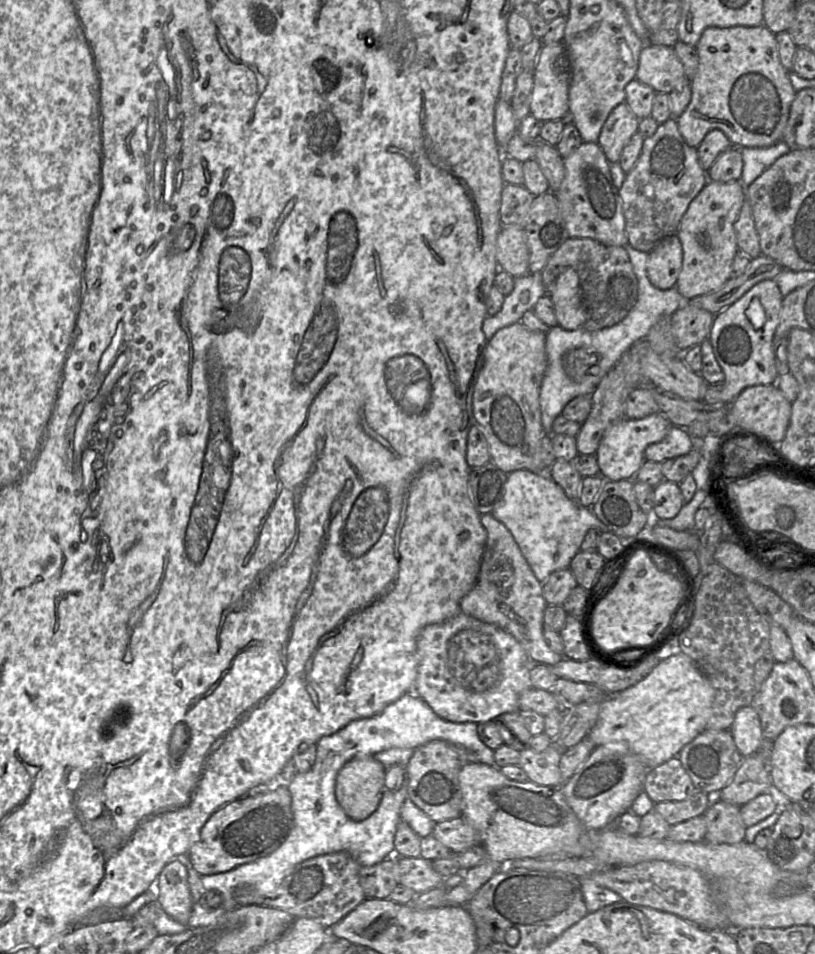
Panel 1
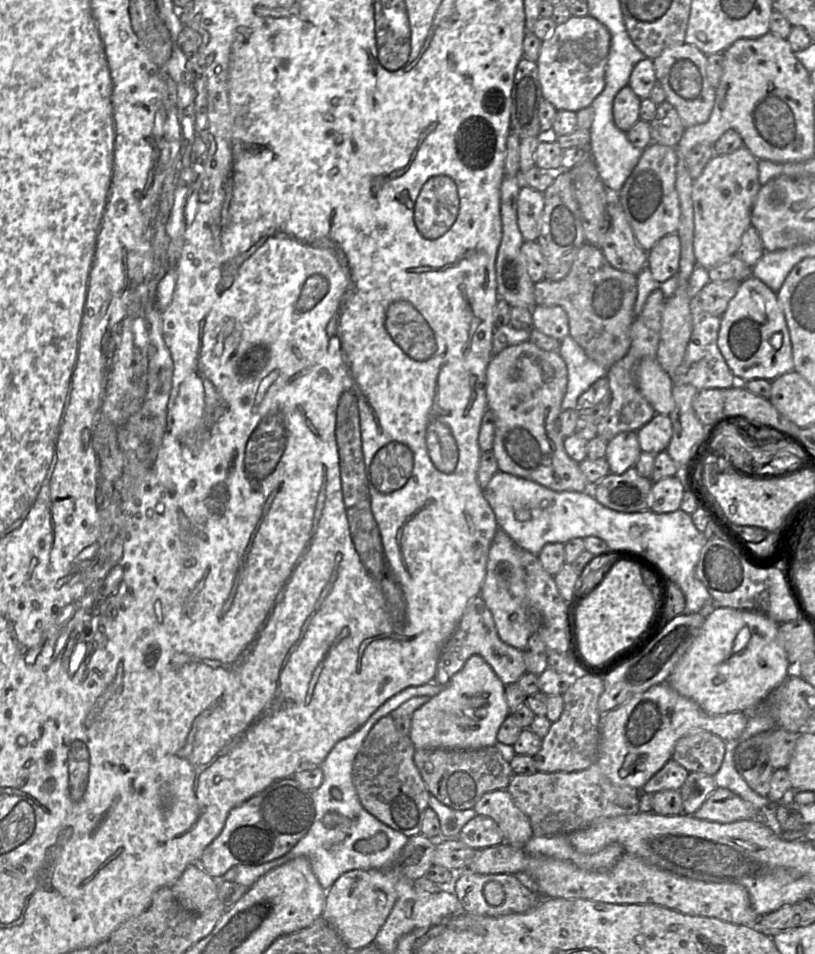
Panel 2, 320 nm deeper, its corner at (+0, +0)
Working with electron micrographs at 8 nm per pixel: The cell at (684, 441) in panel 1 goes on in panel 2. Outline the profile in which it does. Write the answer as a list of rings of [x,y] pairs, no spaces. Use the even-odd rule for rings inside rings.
[[[657,413],[637,431],[641,450],[654,455],[667,450],[672,435],[673,427],[669,415]]]

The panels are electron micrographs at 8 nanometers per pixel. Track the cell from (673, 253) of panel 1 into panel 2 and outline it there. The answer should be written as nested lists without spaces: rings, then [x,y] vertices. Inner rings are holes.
[[[677,233],[661,238],[647,254],[647,265],[653,278],[665,282],[678,273],[681,242]]]

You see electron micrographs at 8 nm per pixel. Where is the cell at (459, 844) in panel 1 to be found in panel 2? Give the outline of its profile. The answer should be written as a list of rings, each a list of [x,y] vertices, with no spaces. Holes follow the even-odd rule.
[[[506,789],[485,793],[474,805],[473,809],[477,815],[492,818],[502,831],[504,842],[515,848],[524,848],[526,843],[534,836],[530,820],[516,806],[510,793]]]

